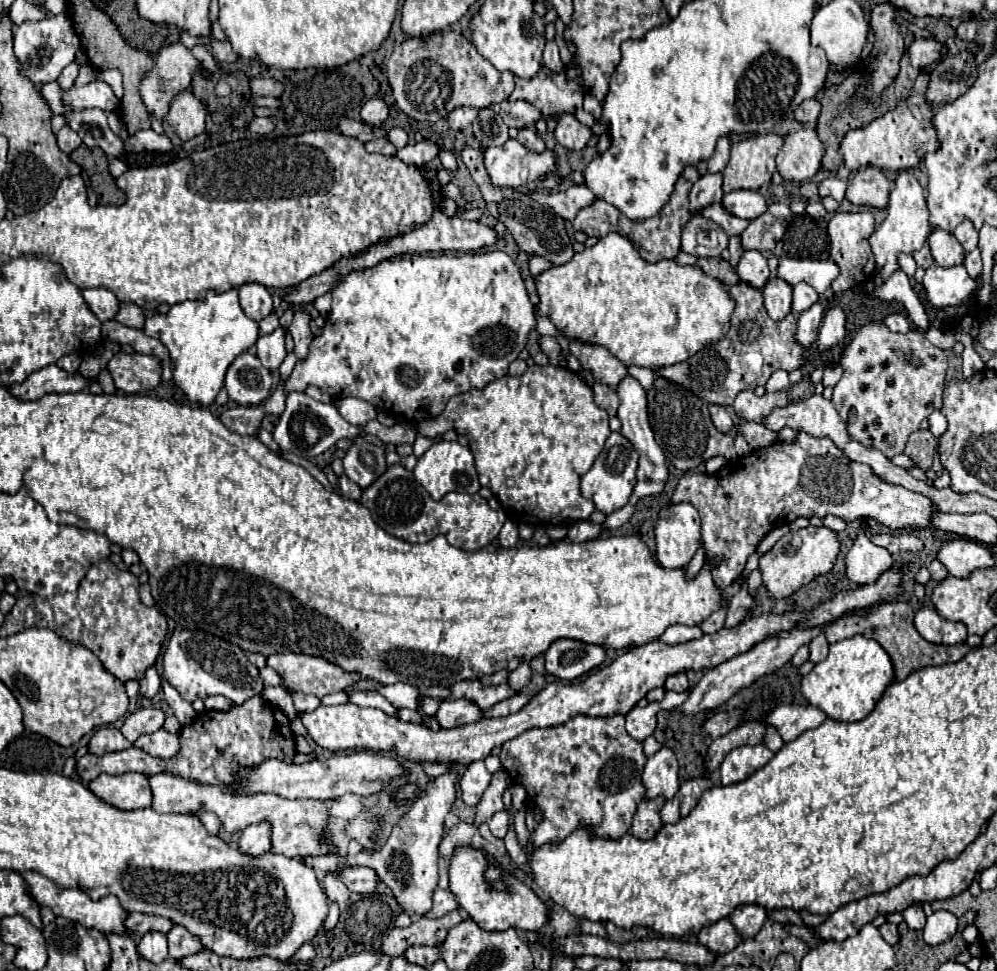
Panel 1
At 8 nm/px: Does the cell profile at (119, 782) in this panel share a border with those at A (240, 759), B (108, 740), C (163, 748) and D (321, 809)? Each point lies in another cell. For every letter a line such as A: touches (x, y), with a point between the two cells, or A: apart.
A: touches (119, 774)
B: apart
C: apart
D: touches (151, 791)

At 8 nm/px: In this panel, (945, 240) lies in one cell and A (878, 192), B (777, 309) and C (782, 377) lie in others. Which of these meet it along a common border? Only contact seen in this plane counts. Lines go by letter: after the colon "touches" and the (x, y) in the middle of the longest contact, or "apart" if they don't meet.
A: apart
B: apart
C: apart

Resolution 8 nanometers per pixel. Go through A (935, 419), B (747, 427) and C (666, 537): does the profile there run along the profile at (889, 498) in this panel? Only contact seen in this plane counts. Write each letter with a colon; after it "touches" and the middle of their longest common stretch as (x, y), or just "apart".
A: apart
B: touches (766, 447)
C: touches (698, 514)

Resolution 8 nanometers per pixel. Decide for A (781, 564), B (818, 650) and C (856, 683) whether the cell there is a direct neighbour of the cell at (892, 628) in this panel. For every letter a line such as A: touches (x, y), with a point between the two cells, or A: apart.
A: apart
B: touches (826, 638)
C: touches (876, 642)

